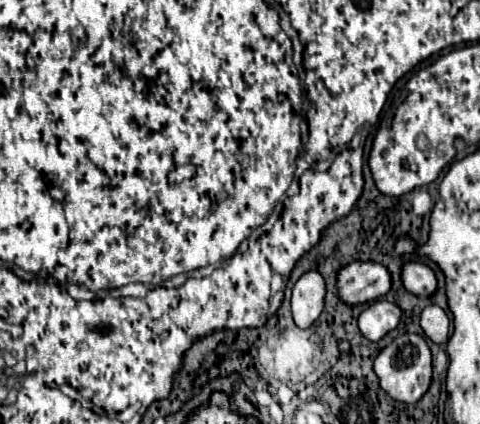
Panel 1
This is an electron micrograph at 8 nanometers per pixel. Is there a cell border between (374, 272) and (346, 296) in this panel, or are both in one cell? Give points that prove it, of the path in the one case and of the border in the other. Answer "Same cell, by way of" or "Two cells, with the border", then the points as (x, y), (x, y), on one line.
Same cell, by way of (360, 281)

